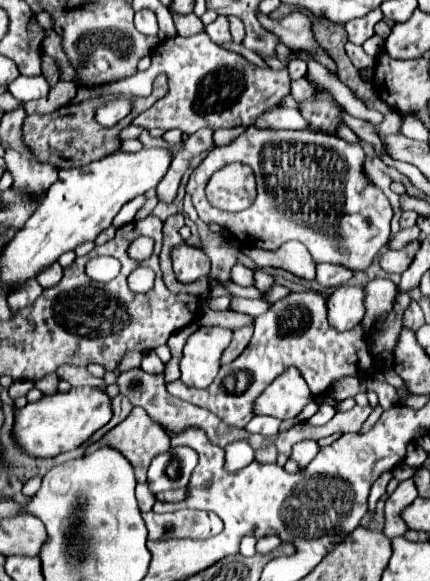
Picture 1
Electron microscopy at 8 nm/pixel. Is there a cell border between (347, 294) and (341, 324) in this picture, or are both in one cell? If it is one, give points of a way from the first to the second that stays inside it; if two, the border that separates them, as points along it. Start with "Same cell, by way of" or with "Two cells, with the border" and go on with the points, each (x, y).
Same cell, by way of (344, 309)

